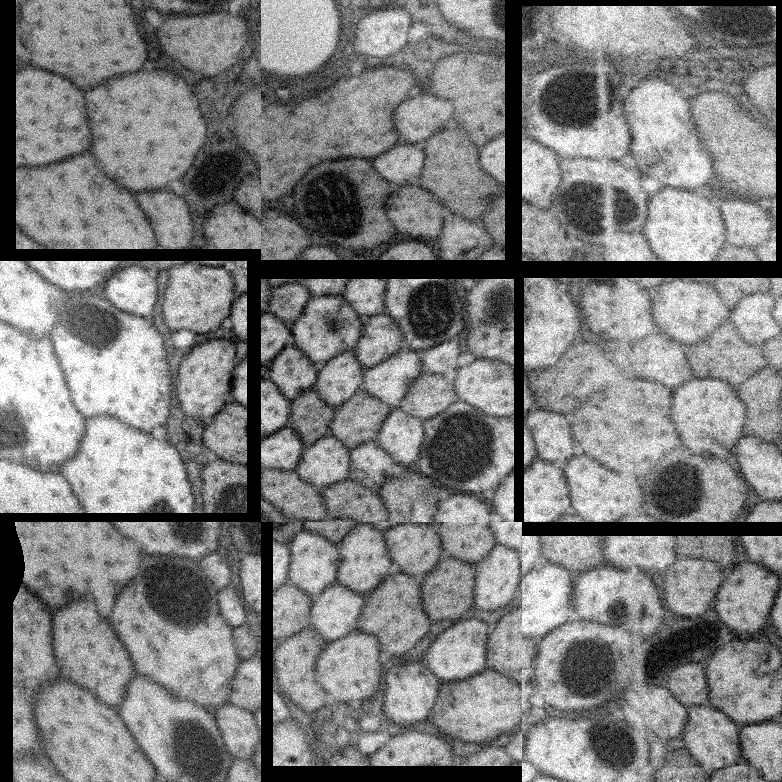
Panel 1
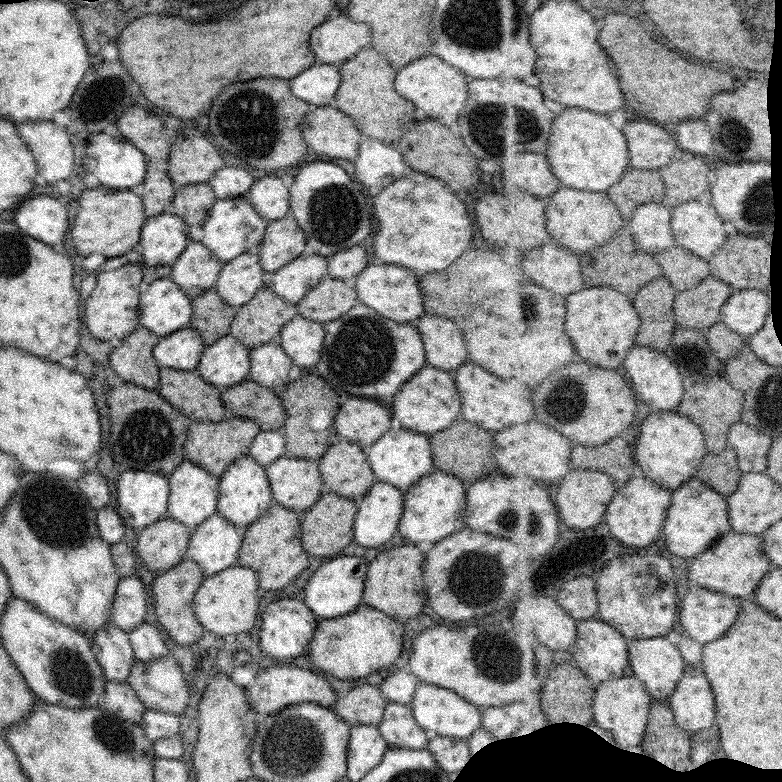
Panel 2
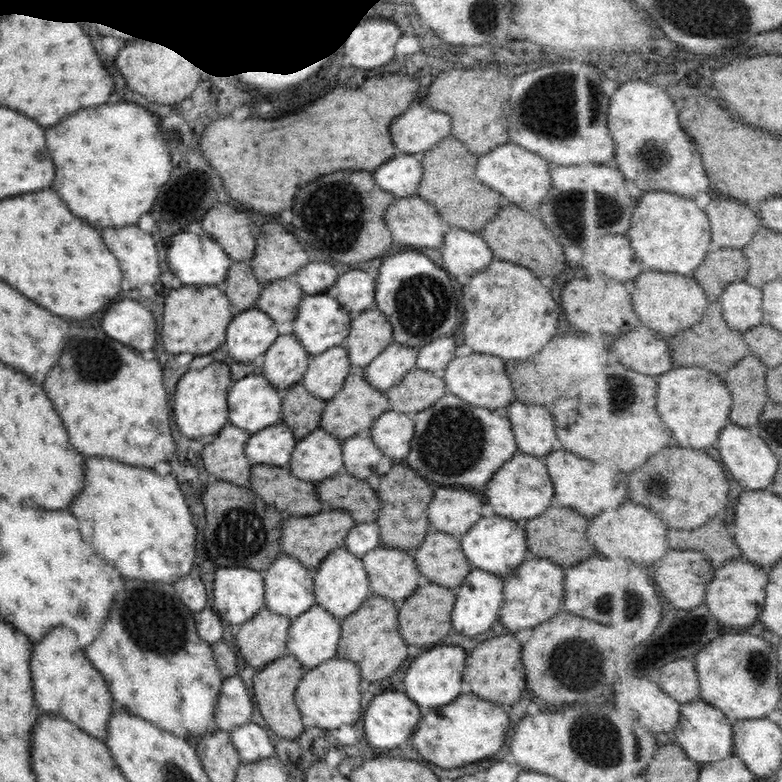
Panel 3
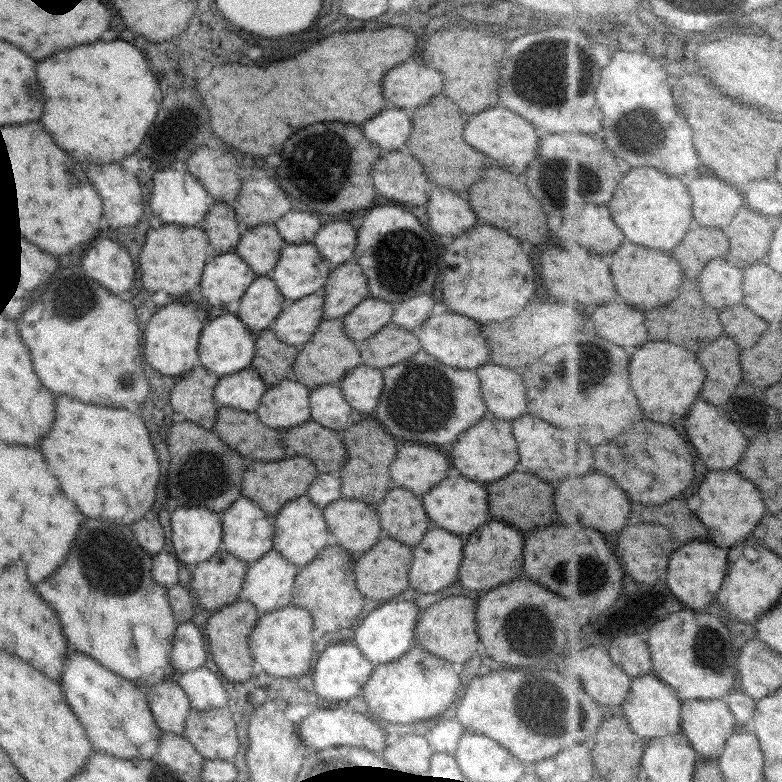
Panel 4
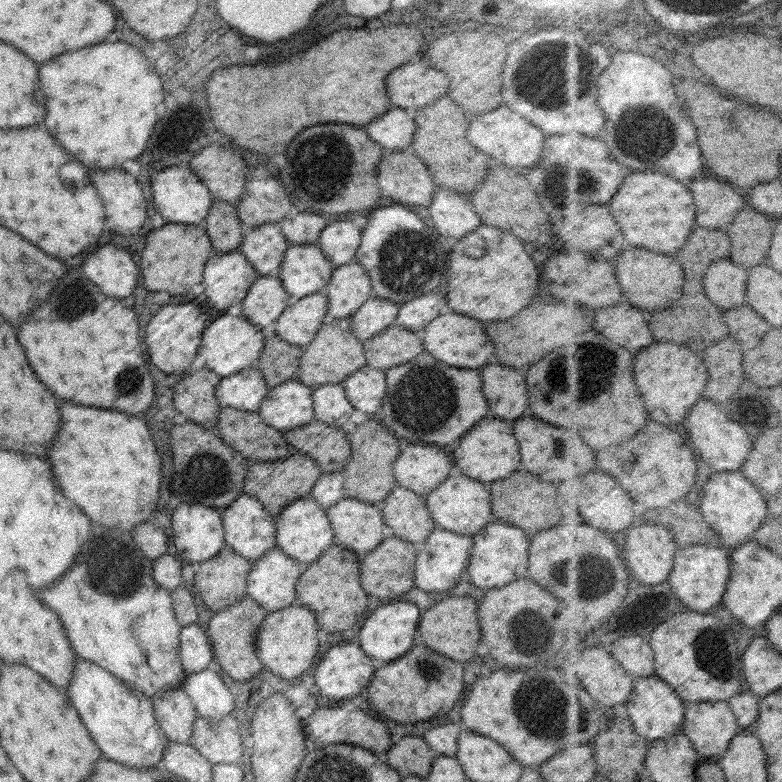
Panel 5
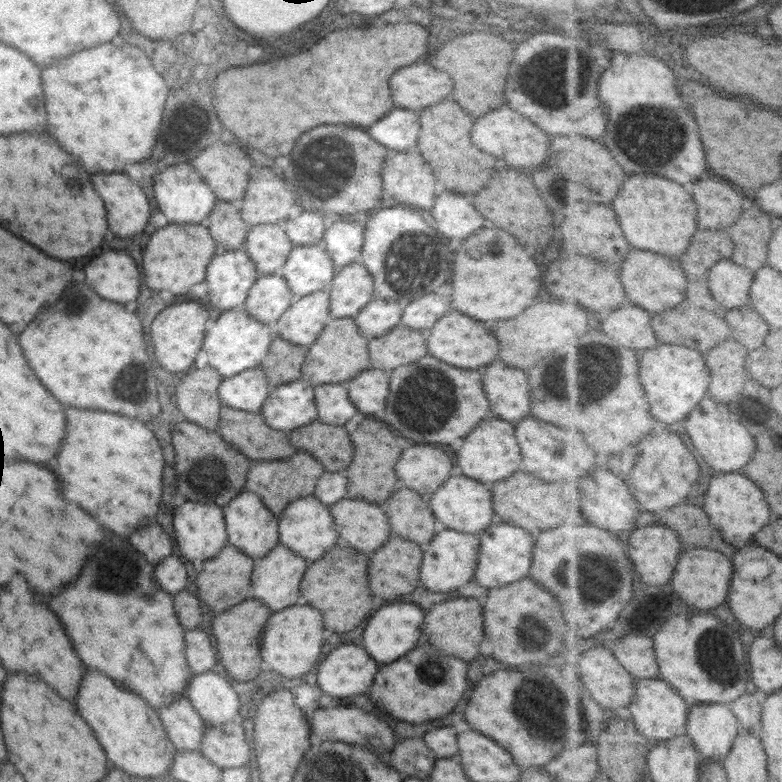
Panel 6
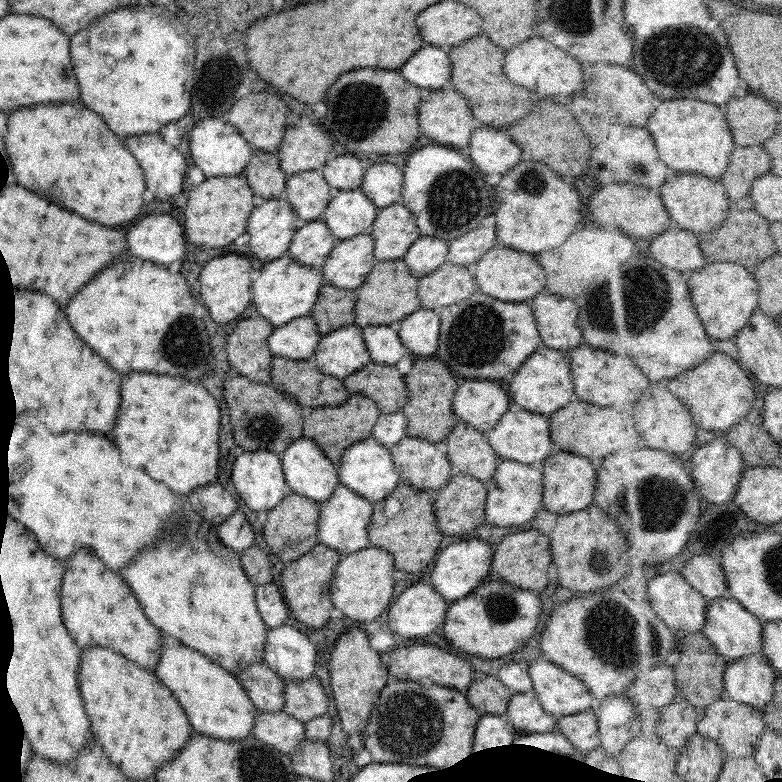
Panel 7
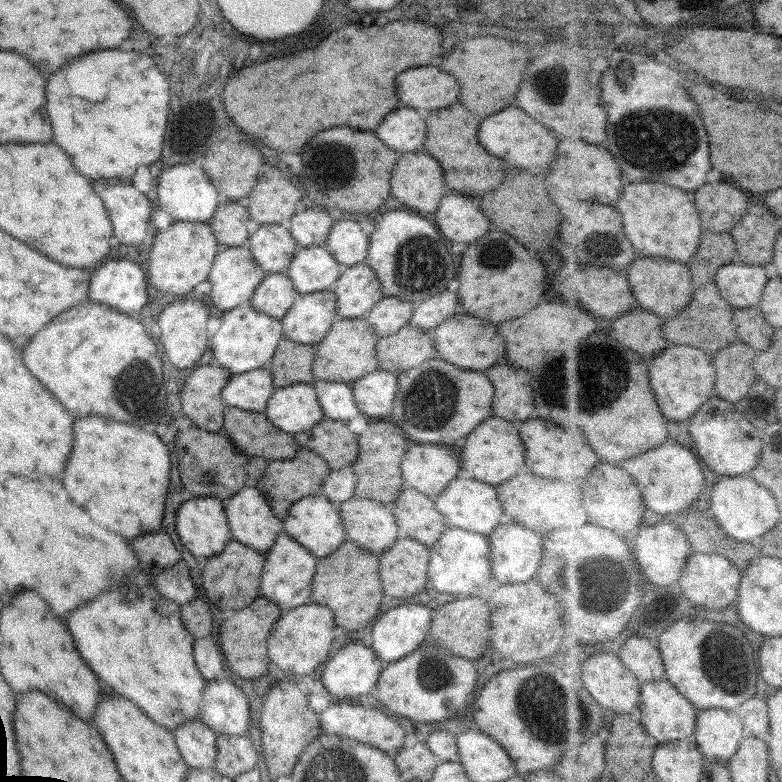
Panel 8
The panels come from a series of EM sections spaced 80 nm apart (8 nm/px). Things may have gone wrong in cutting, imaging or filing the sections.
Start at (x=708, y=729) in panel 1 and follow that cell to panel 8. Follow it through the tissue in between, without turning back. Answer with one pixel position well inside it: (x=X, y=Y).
(x=668, y=716)

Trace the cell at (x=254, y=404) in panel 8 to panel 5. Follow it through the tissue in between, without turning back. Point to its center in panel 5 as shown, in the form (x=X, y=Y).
(x=245, y=390)

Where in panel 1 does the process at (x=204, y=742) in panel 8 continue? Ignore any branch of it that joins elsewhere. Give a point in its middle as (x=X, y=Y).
(x=237, y=727)

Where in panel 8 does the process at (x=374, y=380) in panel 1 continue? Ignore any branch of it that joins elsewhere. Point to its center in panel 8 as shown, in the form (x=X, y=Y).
(x=387, y=315)

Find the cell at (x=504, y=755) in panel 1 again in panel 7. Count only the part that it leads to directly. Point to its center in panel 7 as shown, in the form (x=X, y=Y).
(x=488, y=695)

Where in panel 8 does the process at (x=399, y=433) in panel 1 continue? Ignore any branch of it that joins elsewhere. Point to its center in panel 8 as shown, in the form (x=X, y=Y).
(x=374, y=394)

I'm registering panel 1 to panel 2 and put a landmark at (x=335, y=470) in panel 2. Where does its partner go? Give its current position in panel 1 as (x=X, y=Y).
(x=458, y=533)

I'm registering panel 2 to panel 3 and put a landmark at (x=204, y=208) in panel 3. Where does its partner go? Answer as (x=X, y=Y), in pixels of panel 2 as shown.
(x=124, y=109)

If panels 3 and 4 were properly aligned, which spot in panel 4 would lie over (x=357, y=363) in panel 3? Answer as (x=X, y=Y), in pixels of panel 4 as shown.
(x=329, y=314)

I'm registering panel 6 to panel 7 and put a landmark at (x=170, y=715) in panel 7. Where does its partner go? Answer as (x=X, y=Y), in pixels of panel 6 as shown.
(x=95, y=756)

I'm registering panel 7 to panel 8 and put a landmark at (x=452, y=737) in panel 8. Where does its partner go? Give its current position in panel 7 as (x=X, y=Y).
(x=525, y=670)

